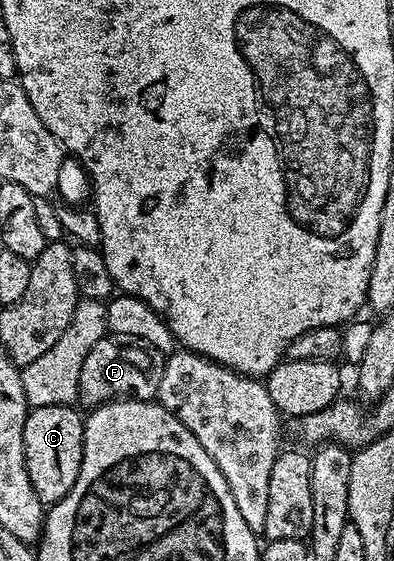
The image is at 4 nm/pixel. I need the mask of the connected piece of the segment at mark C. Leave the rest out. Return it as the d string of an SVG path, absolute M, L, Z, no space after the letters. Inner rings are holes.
M61 405L34 407L25 419L23 449L27 457L27 473L43 505L52 505L67 497L67 493L71 493L71 485L75 485L75 477L79 477L85 444L85 421L82 412L75 410L72 406Z

